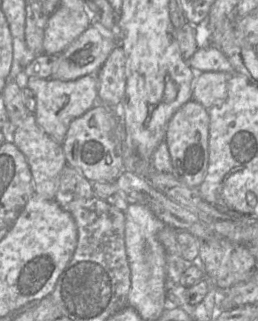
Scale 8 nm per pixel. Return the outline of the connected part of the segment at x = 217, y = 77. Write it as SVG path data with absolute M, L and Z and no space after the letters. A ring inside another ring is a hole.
M201 72L194 79L192 99L210 109L223 102L228 94L228 79L231 74L226 72Z

